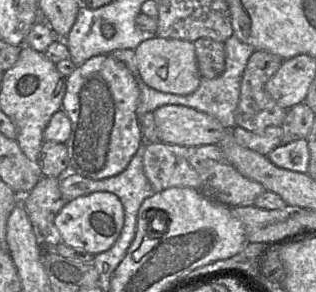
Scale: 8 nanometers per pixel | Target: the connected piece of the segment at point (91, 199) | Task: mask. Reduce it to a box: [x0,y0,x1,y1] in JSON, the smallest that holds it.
[54,192,124,255]

